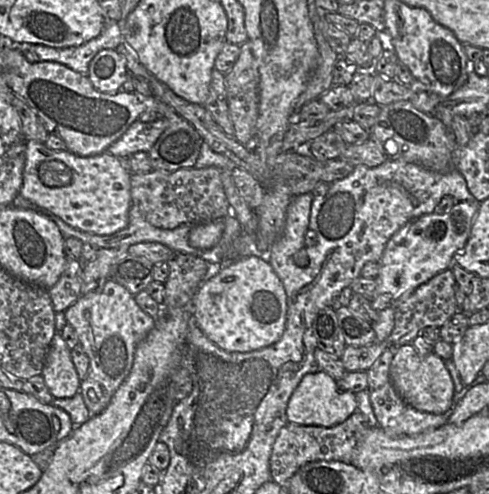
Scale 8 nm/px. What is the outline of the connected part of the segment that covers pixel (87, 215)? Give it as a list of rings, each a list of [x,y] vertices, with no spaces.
[[[29,140],[19,195],[49,210],[74,229],[108,236],[129,224],[131,174],[124,160],[108,152],[80,157],[67,150],[53,151],[43,143]]]

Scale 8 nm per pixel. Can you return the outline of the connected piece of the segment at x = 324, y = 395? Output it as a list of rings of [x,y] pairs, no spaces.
[[[319,370],[303,376],[288,401],[286,415],[293,424],[331,427],[345,421],[357,408],[355,394],[339,388],[333,378]]]

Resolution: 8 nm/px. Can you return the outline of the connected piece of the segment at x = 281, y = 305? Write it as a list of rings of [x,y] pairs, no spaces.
[[[250,255],[237,259],[197,290],[191,314],[204,334],[227,352],[248,353],[276,343],[287,320],[287,295],[268,259]]]

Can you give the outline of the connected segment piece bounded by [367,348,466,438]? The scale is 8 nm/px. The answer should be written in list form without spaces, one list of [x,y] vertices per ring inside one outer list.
[[[387,348],[367,372],[367,389],[379,427],[381,427],[387,435],[399,438],[419,435],[447,423],[456,406],[462,398],[464,398],[466,393],[462,393],[462,391],[461,393],[455,393],[451,407],[443,414],[433,414],[415,409],[401,398],[391,382],[390,364],[394,357],[394,349],[395,348]]]

